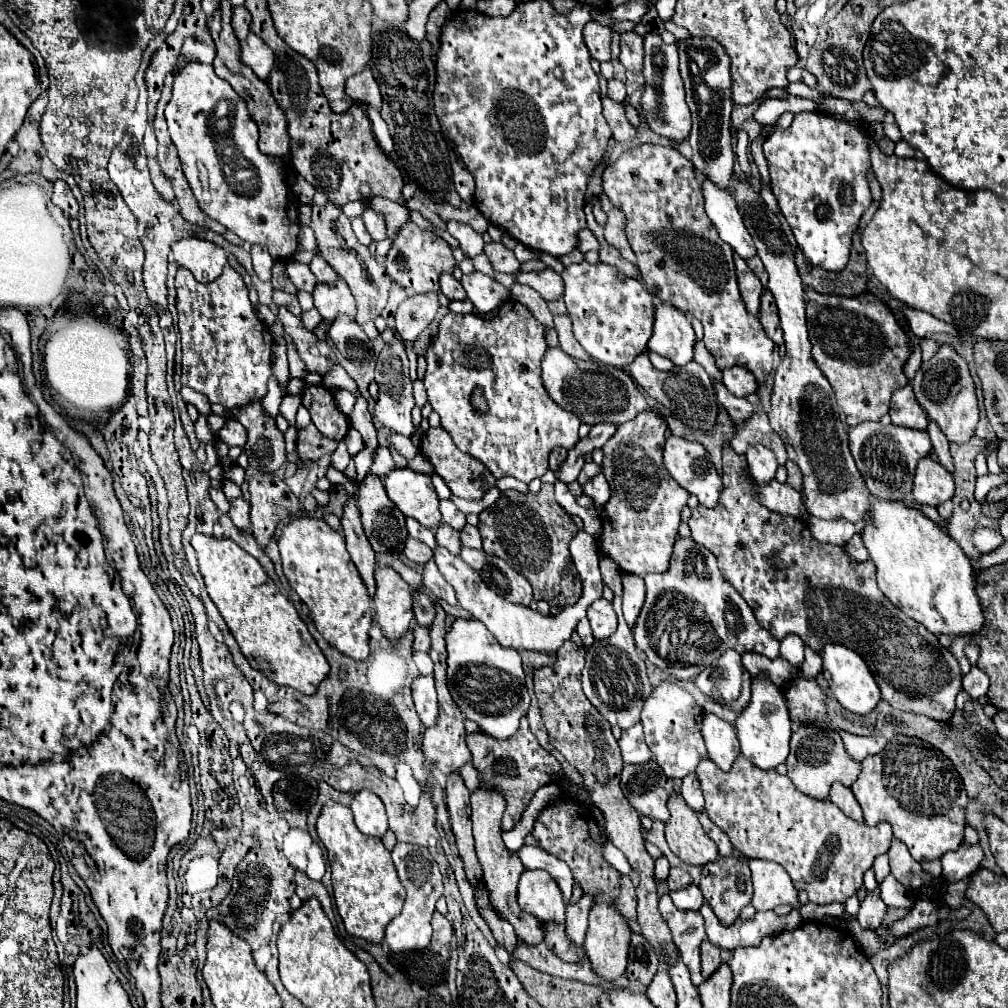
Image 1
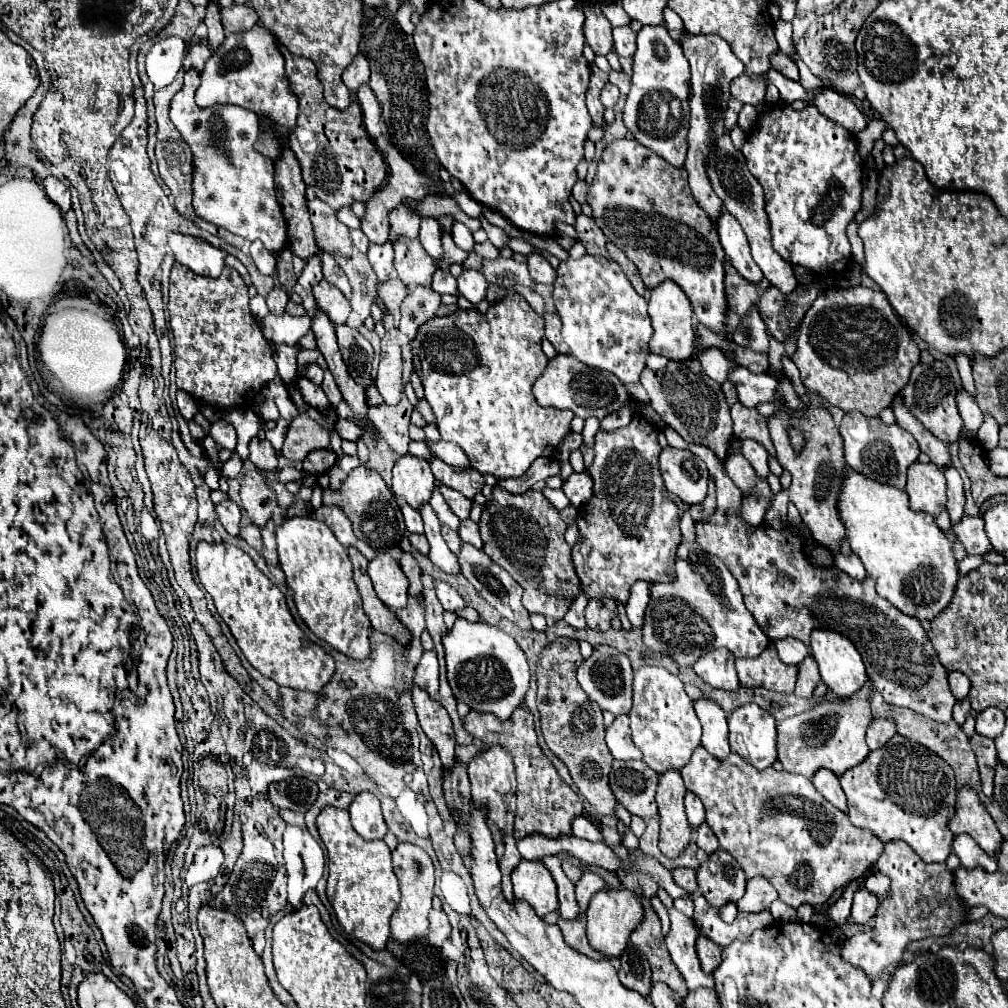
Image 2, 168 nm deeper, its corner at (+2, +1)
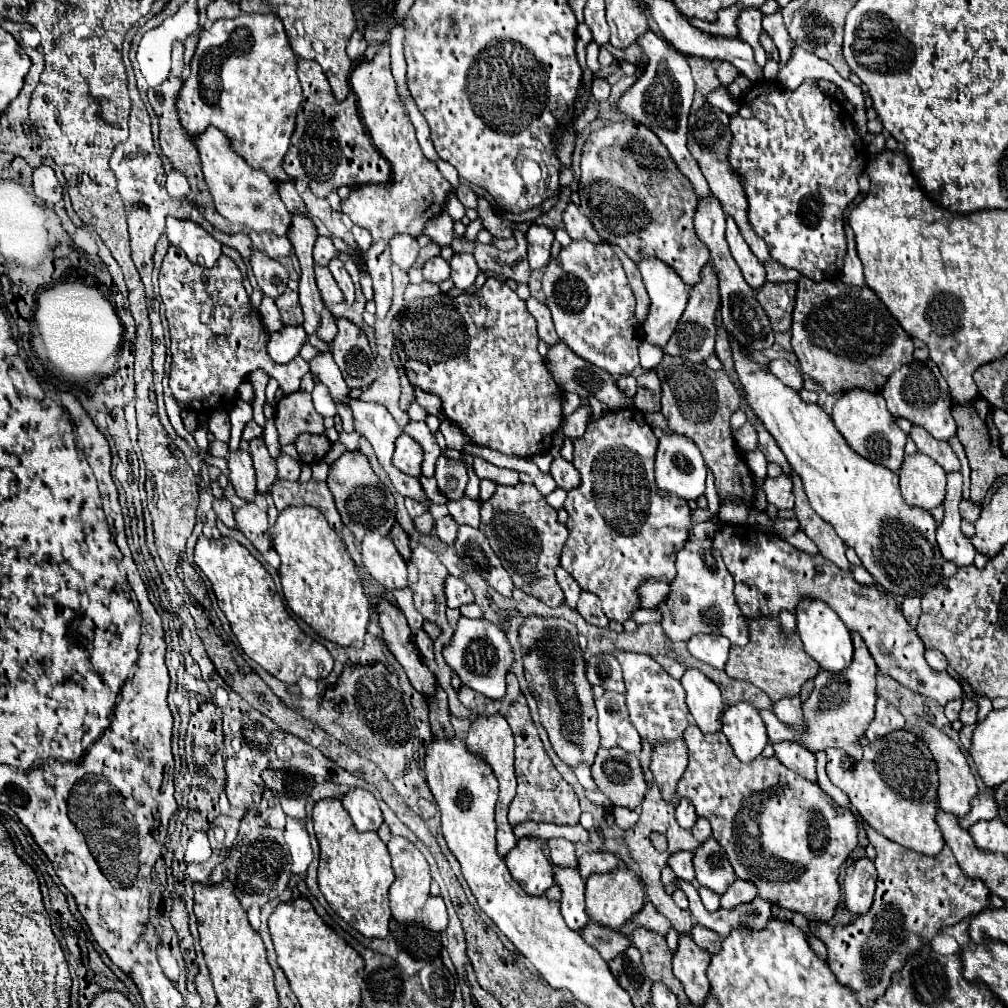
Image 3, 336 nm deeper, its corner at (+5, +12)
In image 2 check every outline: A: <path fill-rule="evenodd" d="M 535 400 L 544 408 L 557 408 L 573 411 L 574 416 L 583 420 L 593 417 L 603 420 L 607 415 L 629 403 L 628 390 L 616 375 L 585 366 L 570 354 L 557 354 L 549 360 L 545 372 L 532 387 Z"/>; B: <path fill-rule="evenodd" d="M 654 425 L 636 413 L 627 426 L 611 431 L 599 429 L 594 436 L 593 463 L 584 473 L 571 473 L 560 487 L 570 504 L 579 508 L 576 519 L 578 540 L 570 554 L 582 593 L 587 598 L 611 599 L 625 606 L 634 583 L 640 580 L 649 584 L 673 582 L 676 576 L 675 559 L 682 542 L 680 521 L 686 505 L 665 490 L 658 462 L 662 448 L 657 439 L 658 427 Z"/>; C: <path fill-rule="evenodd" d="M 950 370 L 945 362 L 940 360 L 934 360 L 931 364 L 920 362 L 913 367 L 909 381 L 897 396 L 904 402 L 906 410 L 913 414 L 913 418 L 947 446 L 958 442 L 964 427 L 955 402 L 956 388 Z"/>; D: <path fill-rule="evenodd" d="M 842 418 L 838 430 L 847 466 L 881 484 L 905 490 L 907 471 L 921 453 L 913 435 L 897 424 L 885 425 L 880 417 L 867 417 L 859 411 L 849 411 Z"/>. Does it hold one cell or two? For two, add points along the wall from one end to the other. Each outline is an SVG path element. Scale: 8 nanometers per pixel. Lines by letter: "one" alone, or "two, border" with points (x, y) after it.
A: one
B: two, border (586, 472), (592, 481), (592, 492), (585, 504), (579, 509)
C: one
D: one

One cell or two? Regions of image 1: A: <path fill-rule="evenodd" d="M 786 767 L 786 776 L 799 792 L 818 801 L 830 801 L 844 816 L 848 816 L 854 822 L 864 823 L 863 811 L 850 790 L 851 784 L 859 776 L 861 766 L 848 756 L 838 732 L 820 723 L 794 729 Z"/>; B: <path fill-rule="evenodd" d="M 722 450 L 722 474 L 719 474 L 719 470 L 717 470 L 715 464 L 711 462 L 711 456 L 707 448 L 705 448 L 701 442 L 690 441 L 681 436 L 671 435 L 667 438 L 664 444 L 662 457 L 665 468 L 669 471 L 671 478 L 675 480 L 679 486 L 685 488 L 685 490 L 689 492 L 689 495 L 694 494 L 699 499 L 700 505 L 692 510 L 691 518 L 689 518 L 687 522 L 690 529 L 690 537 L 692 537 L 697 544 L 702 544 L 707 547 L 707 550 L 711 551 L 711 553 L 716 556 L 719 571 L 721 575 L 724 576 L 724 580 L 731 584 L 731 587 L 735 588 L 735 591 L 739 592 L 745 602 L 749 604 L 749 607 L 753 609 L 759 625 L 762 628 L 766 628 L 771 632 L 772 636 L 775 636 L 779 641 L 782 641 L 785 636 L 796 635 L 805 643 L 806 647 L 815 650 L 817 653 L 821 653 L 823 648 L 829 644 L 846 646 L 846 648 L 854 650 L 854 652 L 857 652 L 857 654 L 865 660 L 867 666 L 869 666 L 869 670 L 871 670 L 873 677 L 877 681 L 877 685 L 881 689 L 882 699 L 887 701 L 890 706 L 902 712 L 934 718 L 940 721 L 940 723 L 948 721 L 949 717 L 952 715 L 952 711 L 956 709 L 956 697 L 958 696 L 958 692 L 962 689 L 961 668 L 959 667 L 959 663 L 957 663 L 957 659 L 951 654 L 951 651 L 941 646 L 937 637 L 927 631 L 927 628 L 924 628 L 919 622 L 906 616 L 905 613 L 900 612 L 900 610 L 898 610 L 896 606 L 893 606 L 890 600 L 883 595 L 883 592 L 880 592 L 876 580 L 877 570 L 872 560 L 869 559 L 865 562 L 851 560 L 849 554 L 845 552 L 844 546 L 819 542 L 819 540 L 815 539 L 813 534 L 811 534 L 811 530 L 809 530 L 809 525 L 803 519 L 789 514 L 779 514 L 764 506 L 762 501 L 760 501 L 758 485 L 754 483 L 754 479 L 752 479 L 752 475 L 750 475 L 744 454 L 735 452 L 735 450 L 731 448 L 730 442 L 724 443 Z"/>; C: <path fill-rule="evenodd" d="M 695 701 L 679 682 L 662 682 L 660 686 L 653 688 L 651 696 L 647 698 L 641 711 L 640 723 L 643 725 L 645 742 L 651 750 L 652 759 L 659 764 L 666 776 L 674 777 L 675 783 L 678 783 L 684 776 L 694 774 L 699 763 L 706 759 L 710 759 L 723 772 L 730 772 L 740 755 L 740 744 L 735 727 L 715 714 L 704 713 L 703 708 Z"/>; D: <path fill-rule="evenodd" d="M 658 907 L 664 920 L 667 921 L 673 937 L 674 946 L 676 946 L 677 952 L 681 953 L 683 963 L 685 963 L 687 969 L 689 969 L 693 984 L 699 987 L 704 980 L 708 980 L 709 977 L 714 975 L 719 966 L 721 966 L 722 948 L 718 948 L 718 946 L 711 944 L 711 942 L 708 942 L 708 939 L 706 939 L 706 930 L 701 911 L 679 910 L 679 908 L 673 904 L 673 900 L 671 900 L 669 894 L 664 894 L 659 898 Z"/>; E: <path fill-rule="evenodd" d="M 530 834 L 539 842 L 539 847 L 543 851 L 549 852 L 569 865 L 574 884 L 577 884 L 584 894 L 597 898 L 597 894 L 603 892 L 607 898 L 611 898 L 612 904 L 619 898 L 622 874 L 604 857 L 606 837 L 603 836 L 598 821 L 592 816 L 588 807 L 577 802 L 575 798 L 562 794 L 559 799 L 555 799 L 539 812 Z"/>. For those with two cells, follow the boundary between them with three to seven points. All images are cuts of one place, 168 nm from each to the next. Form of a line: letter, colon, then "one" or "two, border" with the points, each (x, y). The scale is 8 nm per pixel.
A: two, border (849, 788), (842, 783), (835, 782), (828, 791), (829, 800)
B: two, border (722, 474), (723, 487), (718, 502), (713, 507), (700, 505)
C: two, border (704, 713), (700, 724), (700, 731), (708, 758)
D: two, border (705, 938), (699, 946), (701, 975), (704, 979)
E: one

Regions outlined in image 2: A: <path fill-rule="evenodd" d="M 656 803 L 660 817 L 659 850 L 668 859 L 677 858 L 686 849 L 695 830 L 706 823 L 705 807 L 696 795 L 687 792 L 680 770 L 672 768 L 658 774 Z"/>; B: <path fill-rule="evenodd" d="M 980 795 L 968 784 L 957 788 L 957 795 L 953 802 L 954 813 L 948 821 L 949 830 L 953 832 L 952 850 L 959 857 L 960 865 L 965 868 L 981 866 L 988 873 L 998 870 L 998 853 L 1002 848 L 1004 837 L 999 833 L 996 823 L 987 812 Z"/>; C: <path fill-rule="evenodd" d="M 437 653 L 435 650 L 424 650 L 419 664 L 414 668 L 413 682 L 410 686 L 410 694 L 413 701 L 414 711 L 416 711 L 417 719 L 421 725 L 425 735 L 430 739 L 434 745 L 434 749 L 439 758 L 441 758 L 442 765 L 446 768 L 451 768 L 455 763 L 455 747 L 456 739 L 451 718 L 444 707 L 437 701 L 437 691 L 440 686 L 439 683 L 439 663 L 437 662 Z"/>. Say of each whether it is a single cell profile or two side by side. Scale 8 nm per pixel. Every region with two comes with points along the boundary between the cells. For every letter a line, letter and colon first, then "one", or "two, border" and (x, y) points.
A: two, border (686, 791), (683, 805), (689, 827), (694, 831)
B: two, border (954, 836), (966, 833), (987, 853), (997, 854)
C: two, border (413, 682), (421, 686), (435, 699)

